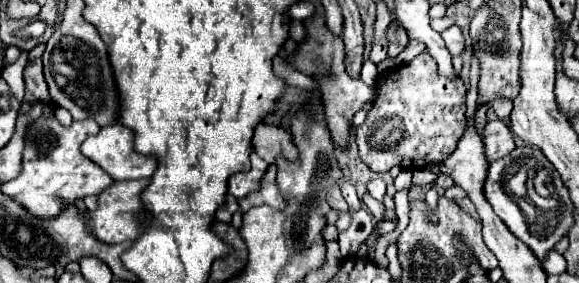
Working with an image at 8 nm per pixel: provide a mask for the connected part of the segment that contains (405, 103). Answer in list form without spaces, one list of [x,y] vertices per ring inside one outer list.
[[[427,51],[405,65],[381,71],[375,79],[375,93],[377,99],[373,101],[373,109],[369,109],[363,125],[355,127],[359,155],[373,171],[383,173],[389,171],[393,165],[409,171],[425,169],[435,163],[443,163],[453,153],[465,129],[465,85],[461,79],[449,81],[441,77],[437,73],[437,67],[433,65],[433,57],[429,57]]]

